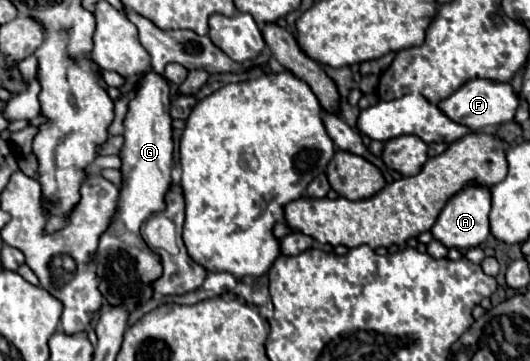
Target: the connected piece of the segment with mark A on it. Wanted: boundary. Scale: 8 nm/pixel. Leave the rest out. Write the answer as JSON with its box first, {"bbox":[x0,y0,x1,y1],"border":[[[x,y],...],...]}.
{"bbox":[431,185,491,249],"border":[[[469,185],[459,191],[455,197],[447,201],[443,211],[439,213],[435,225],[431,227],[433,239],[441,241],[445,247],[455,249],[469,249],[481,245],[489,237],[489,209],[491,209],[491,193],[487,187]]]}

